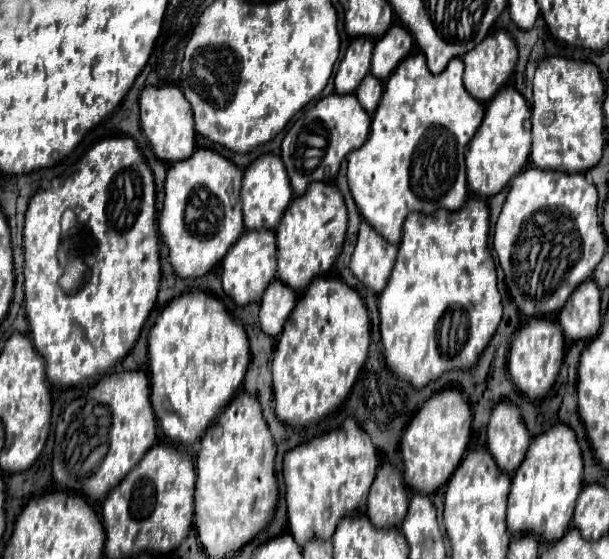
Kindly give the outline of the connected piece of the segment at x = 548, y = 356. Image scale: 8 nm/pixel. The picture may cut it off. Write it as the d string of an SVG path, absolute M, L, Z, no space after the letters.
M531 319L525 327L521 327L515 333L513 341L513 363L511 363L511 351L509 351L509 375L515 383L515 387L529 397L529 401L539 401L547 395L547 391L553 387L559 367L565 357L565 337L561 333L559 323L549 319Z

